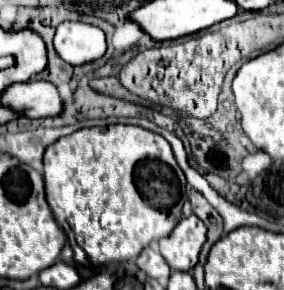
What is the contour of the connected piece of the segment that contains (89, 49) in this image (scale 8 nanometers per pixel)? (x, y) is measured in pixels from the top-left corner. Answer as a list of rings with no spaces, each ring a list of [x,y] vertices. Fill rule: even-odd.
[[[63,21],[55,33],[55,51],[69,65],[95,61],[107,51],[105,33],[89,23]]]

